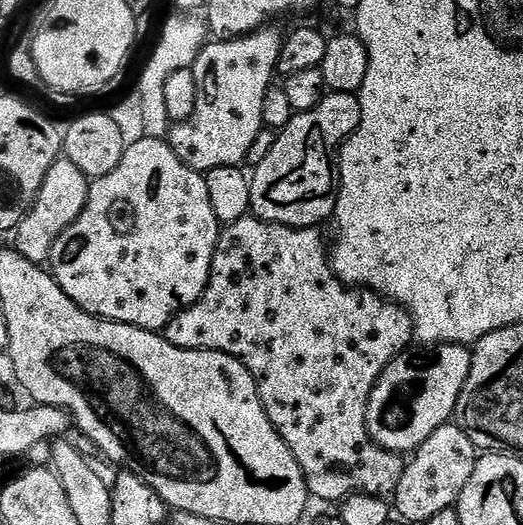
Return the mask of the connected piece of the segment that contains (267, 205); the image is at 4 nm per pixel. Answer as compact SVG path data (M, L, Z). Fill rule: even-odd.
M335 91L323 95L316 109L300 111L288 121L286 127L277 132L268 157L253 168L250 175L252 189L251 212L265 223L279 223L285 227L318 227L334 214L334 203L338 199L338 172L336 156L348 136L360 125L360 101L357 94Z

